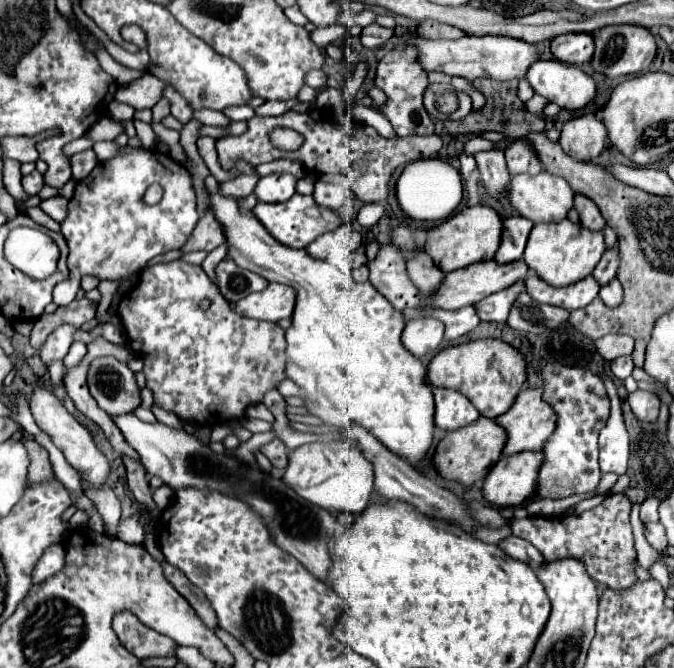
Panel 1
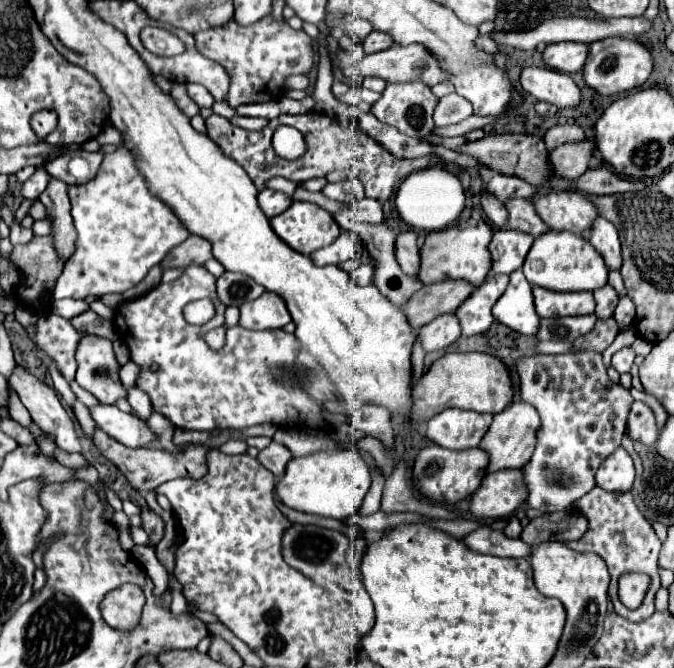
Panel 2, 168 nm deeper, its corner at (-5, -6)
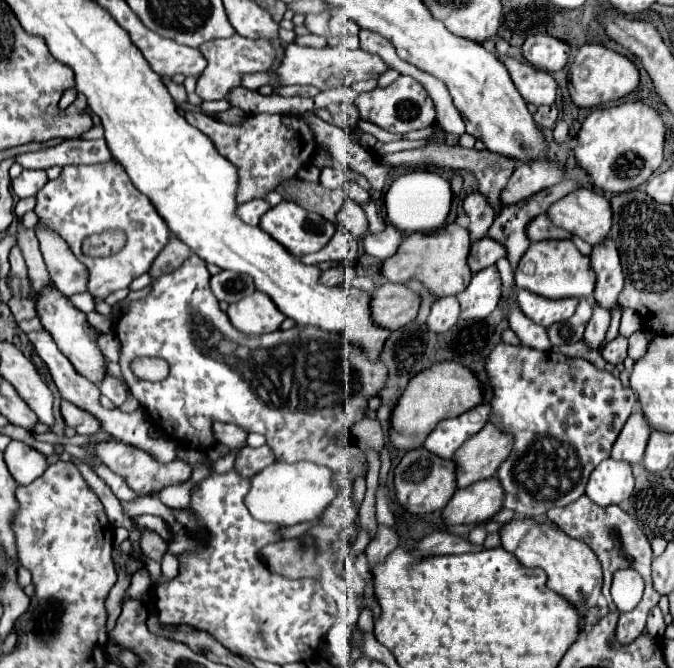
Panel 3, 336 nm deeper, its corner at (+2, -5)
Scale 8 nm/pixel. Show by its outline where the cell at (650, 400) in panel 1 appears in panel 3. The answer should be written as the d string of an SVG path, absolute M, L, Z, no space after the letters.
M636 410L628 418L628 422L624 424L618 440L614 442L610 458L622 460L622 462L628 462L628 464L642 462L648 436L650 436L648 422L644 422L644 414L640 414L640 410Z

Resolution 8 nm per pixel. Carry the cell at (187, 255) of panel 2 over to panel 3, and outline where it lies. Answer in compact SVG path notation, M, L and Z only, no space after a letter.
M170 238L168 246L164 246L164 250L152 262L148 274L152 278L158 278L158 276L162 276L166 272L174 272L190 254L192 254L192 250L184 242L180 242L178 238Z

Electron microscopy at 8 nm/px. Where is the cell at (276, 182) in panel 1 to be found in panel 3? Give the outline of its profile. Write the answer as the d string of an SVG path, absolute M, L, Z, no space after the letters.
M256 198L256 200L250 200L250 202L246 202L246 204L242 204L242 206L238 206L238 210L236 210L236 216L244 222L244 224L250 224L250 226L258 226L258 220L260 220L260 216L268 210L270 206L262 200L262 198Z

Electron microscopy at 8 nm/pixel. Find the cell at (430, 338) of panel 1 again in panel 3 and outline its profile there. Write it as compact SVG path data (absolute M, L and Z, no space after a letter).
M444 296L434 300L426 324L432 332L446 332L456 324L458 316L460 316L460 306L456 296Z

